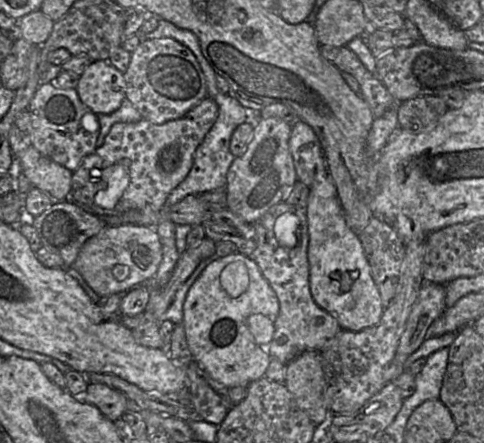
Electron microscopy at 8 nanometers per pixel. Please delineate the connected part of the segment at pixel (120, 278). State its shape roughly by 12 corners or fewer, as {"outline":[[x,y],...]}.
{"outline":[[107,225],[70,266],[100,296],[150,282],[155,228]]}

